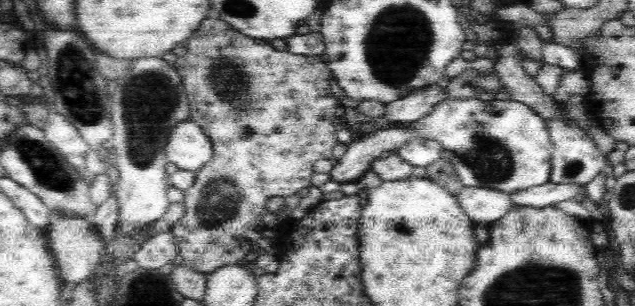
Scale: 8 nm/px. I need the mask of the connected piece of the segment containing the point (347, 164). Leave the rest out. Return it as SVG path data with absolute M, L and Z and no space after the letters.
M465 98L459 100L443 99L439 104L435 104L433 111L411 123L409 127L394 127L389 130L377 130L371 132L369 137L357 136L350 143L343 156L334 163L331 170L331 179L337 183L358 182L369 170L371 163L381 157L384 151L393 152L394 149L401 149L405 144L413 140L433 140L442 145L443 153L441 157L449 161L455 168L458 178L464 186L475 188L491 188L505 193L513 193L517 190L543 186L550 182L552 153L554 150L547 120L536 114L529 106L523 102L511 99L483 101L478 98Z

